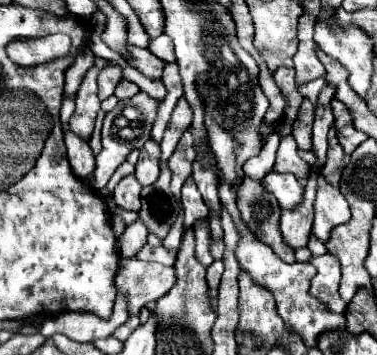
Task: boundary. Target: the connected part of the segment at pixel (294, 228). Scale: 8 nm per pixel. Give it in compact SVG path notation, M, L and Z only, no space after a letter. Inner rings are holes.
M315 168L307 180L303 204L299 204L299 208L295 208L291 212L287 212L287 210L281 212L281 232L291 248L303 248L303 246L307 246L307 242L311 238L317 176L319 176L319 168Z

